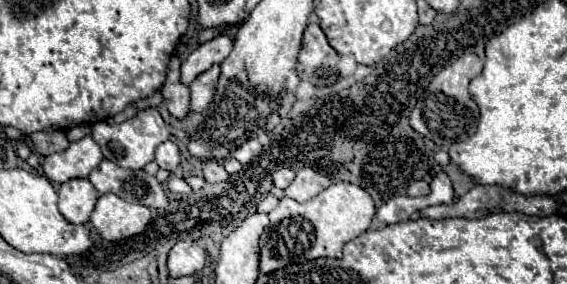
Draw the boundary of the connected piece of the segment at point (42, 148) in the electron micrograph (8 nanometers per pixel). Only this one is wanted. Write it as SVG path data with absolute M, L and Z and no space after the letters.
M50 130L50 132L30 134L32 152L42 154L42 156L48 156L48 154L54 154L54 152L62 152L62 150L66 150L68 144L70 142L66 140L64 130Z

